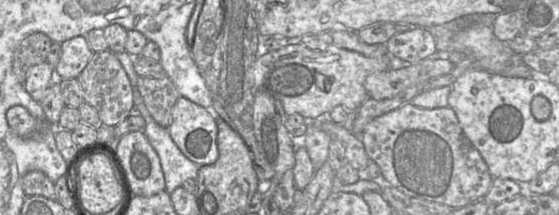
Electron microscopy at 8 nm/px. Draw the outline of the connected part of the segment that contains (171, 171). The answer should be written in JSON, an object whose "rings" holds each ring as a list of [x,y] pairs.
{"rings":[[[147,113],[140,115],[145,120],[143,133],[160,159],[165,191],[171,194],[188,178],[197,182],[199,166],[184,156],[170,137],[168,128],[159,126]]]}

